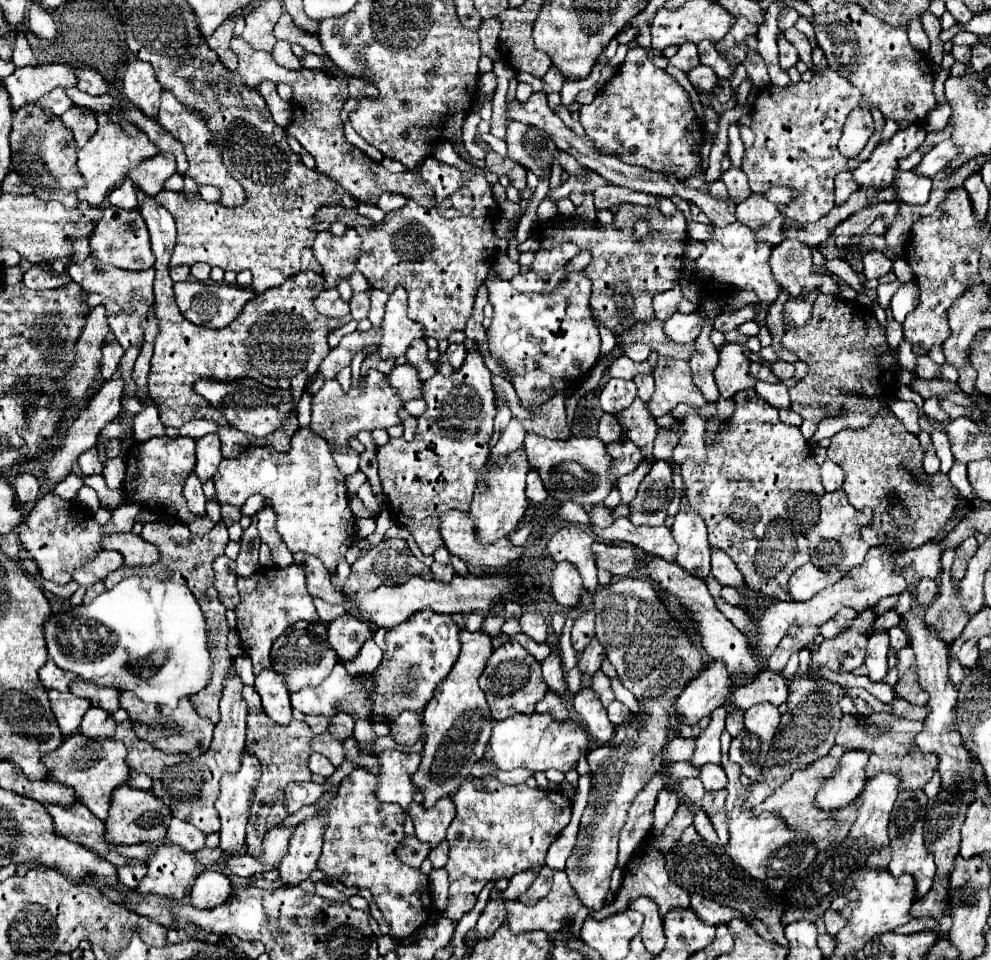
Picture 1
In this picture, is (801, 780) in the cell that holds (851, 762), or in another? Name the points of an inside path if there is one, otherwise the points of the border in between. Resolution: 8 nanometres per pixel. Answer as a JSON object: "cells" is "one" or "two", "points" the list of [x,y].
{"cells":"two","points":[[839,759],[840,766],[836,774],[829,778],[818,791],[816,797],[818,807],[826,811],[833,811],[834,809],[841,809],[858,799]]}

